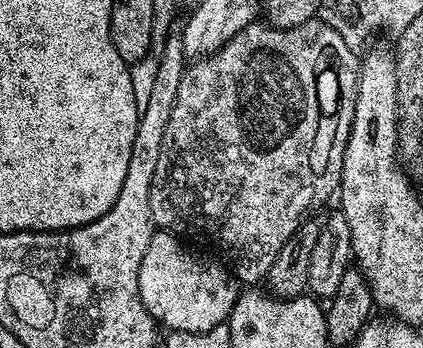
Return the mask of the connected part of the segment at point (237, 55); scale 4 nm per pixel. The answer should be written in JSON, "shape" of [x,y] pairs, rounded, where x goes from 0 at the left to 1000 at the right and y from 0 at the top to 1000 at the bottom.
{"shape":[[[603,57],[579,75],[558,103],[548,103],[515,147],[456,184],[442,187],[430,207],[426,253],[416,253],[416,276],[407,299],[407,333],[397,333],[397,368],[388,368],[388,391],[378,414],[378,448],[369,460],[369,506],[359,506],[355,543],[355,629],[374,661],[397,661],[407,672],[440,678],[447,661],[461,661],[478,684],[508,695],[539,739],[553,750],[548,784],[565,813],[610,816],[626,802],[652,747],[655,727],[693,672],[712,655],[723,615],[740,598],[742,580],[761,580],[792,555],[790,511],[764,509],[735,457],[735,428],[754,405],[752,359],[761,351],[761,316],[752,307],[752,175],[775,147],[778,126],[797,124],[809,106],[797,83],[771,63],[735,57],[719,69],[700,69],[700,80],[652,83],[619,57]]]}

